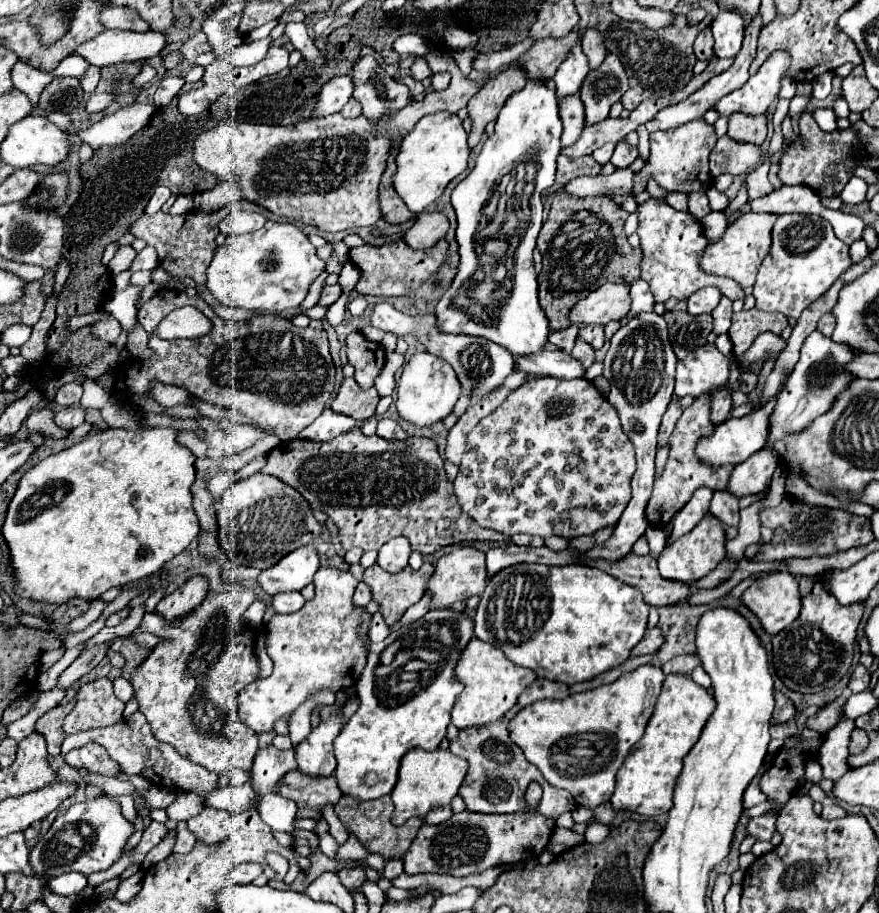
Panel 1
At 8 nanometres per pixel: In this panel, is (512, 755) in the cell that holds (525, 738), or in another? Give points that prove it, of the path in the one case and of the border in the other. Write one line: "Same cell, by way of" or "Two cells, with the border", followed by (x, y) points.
Two cells, with the border (539, 701), (522, 708), (516, 714), (516, 717), (510, 720), (507, 731), (512, 742), (522, 749), (526, 760), (542, 773), (544, 779)

